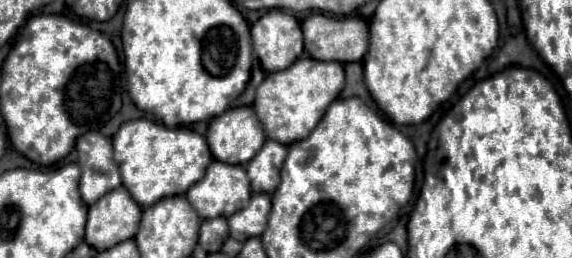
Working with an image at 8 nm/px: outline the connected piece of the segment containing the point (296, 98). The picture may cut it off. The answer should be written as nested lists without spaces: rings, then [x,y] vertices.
[[[300,57],[284,71],[268,73],[256,89],[254,109],[266,129],[266,137],[278,143],[290,145],[306,139],[314,125],[322,119],[326,107],[338,99],[344,87],[344,65],[338,61],[318,61],[312,57]]]

